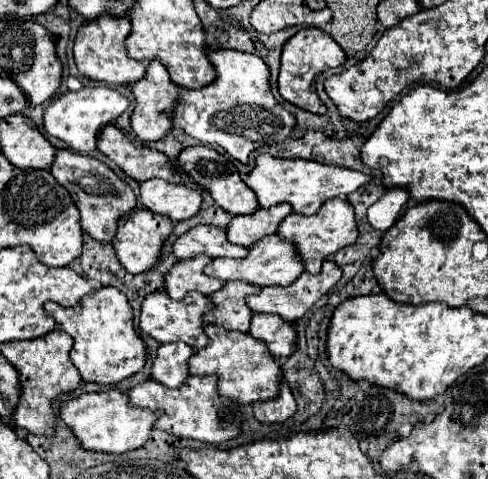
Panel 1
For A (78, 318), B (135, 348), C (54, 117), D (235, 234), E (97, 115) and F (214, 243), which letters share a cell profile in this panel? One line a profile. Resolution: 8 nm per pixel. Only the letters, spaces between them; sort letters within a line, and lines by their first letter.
A B
C E
D
F

